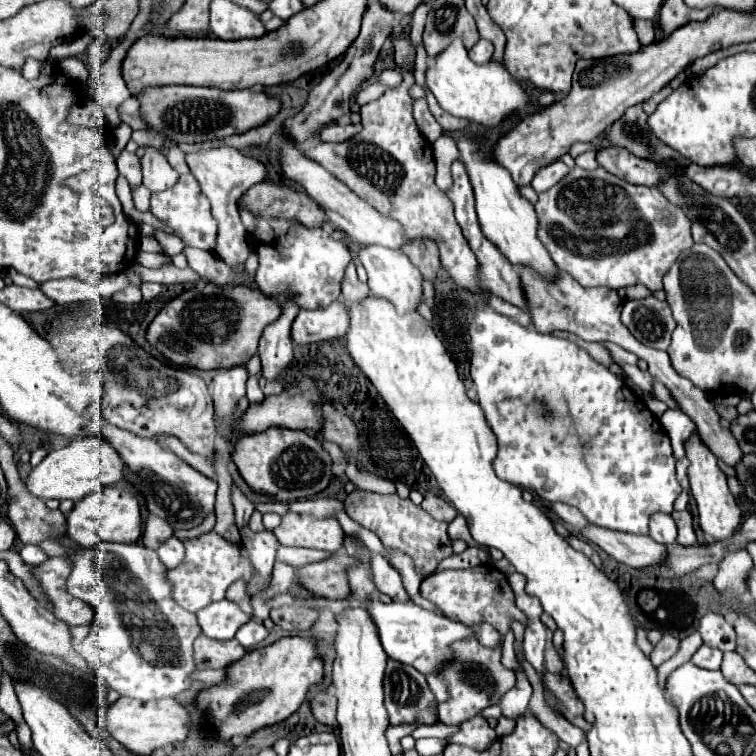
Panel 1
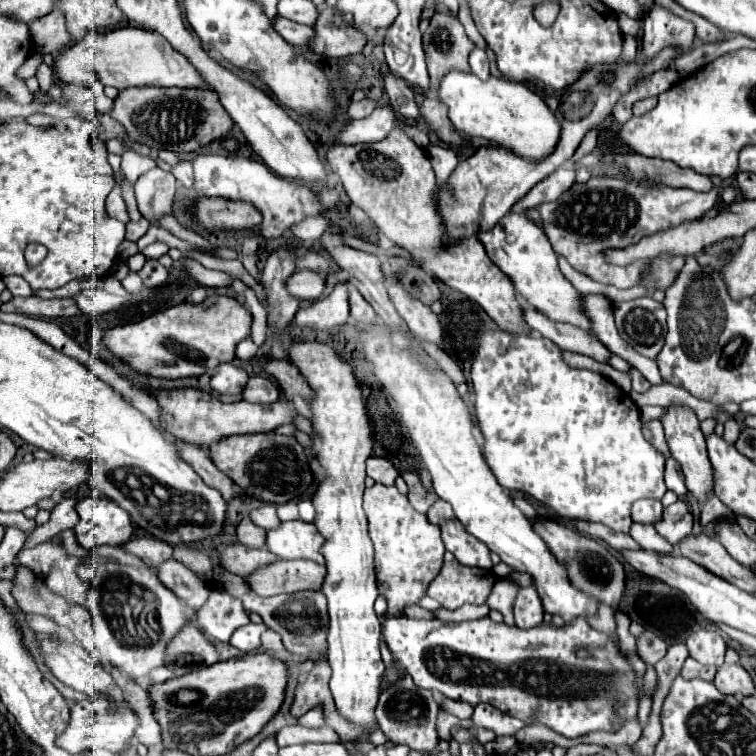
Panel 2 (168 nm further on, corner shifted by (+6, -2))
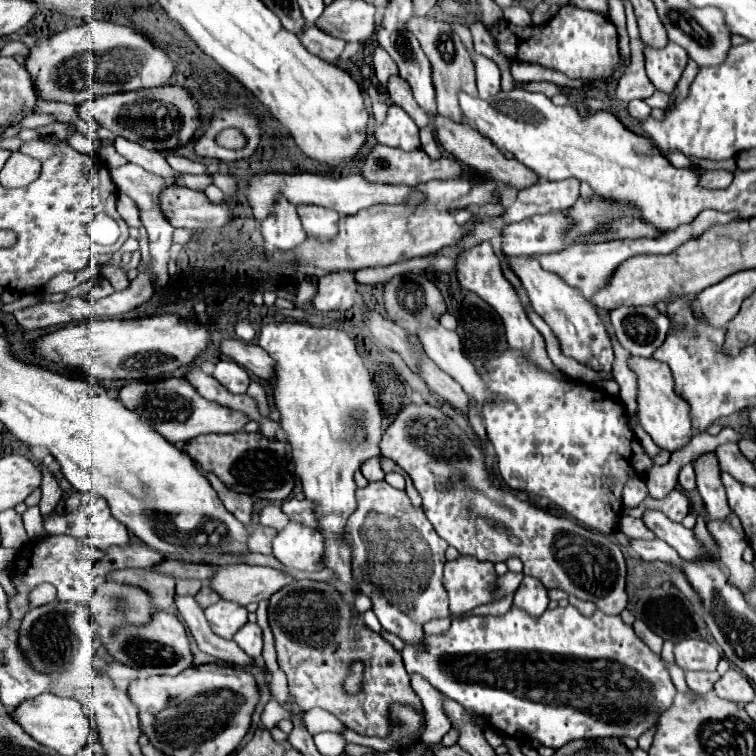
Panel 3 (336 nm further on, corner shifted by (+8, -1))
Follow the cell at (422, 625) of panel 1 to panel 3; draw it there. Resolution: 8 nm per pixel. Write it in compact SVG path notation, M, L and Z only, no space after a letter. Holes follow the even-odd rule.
M514 606L496 618L454 618L444 634L424 634L420 646L406 644L402 658L408 674L424 676L436 690L486 718L504 736L538 740L554 750L580 738L638 738L658 722L660 712L670 708L676 694L666 664L650 652L632 626L626 626L620 616L608 616L600 610L586 618L574 606L546 610L540 618L532 618Z

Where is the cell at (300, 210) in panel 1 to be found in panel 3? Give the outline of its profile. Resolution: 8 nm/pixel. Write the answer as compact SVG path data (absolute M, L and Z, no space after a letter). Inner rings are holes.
M176 184L164 188L160 206L174 228L222 228L234 218L228 202L212 202L204 192Z

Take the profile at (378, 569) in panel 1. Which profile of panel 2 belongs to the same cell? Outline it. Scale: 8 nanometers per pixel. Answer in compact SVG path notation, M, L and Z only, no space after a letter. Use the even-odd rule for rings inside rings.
M412 605L412 607L408 607L406 611L404 611L408 617L414 617L414 619L436 619L436 615L432 613L432 611L428 611L428 609L422 609L422 607L418 607L418 605Z

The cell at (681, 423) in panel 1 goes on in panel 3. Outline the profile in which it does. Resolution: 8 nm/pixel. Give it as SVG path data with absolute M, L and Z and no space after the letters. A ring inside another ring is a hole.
M686 464L682 466L680 474L678 474L678 484L682 490L694 490L696 488L696 480L694 480L694 466Z

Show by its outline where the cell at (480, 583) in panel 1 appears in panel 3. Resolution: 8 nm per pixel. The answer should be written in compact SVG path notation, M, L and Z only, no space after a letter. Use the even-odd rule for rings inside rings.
M458 556L456 560L446 562L446 566L444 566L444 588L450 598L450 612L452 614L464 614L476 606L490 602L492 592L494 592L494 584L496 584L494 564L480 562L472 556Z

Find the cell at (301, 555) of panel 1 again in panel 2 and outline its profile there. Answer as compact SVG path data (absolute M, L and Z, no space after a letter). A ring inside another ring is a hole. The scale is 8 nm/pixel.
M230 545L226 547L222 553L218 553L220 557L220 565L240 577L250 575L254 569L268 565L272 561L276 561L278 557L274 553L270 553L268 549L250 549L246 545Z

